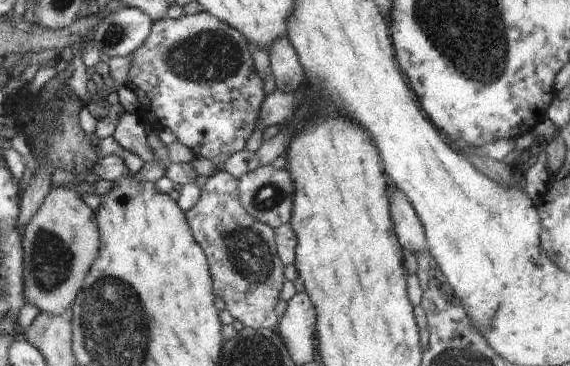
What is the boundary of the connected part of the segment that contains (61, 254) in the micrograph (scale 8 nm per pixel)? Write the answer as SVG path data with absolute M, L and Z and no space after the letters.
M54 185L43 203L37 208L35 215L26 223L22 231L24 249L24 300L38 307L41 312L58 316L72 305L93 260L97 257L100 237L96 215L83 202L80 195L68 186Z

